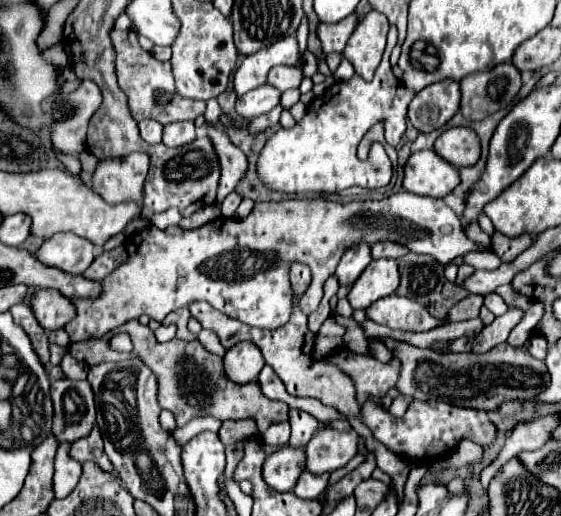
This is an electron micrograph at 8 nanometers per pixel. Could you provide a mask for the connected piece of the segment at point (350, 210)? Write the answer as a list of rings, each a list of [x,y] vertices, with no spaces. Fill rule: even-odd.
[[[409,192],[391,194],[389,198],[383,198],[383,200],[361,200],[361,202],[347,202],[347,204],[321,200],[321,198],[257,202],[253,212],[247,218],[233,218],[233,220],[217,218],[215,222],[197,230],[183,230],[179,226],[169,226],[165,230],[159,230],[157,226],[151,224],[141,232],[131,234],[125,240],[125,250],[129,258],[121,266],[117,266],[117,270],[113,270],[109,278],[103,278],[99,282],[101,296],[97,296],[95,300],[73,298],[77,316],[65,326],[65,332],[69,334],[71,344],[81,342],[85,338],[101,338],[107,332],[115,330],[117,326],[133,318],[139,318],[141,314],[147,314],[149,318],[161,322],[169,312],[177,308],[185,308],[197,300],[205,300],[219,312],[235,320],[241,320],[249,326],[275,330],[289,320],[291,306],[293,306],[293,292],[289,284],[289,264],[297,260],[307,264],[313,272],[313,282],[301,298],[301,310],[309,316],[317,310],[323,296],[323,284],[329,276],[333,276],[333,270],[337,270],[337,262],[341,260],[343,252],[361,240],[369,244],[391,240],[391,242],[409,246],[409,250],[415,254],[429,254],[443,266],[455,262],[455,258],[463,258],[469,252],[485,250],[483,244],[473,242],[465,236],[459,216],[455,216],[455,212],[443,200],[415,196]]]

